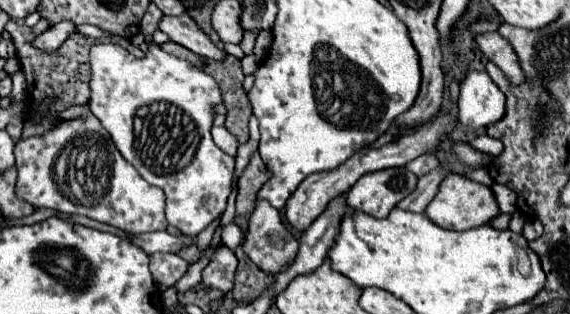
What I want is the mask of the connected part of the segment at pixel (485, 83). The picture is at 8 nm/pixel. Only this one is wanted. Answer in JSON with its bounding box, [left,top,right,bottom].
[457,72,505,130]

